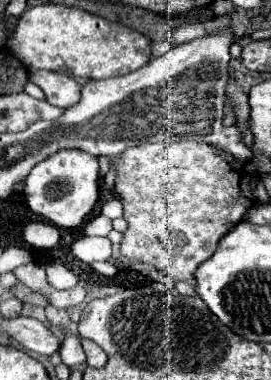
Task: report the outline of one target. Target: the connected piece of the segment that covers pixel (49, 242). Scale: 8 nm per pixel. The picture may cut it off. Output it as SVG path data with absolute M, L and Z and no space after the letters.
M28 221L22 229L24 240L34 248L50 249L55 247L61 238L61 232L50 223Z

